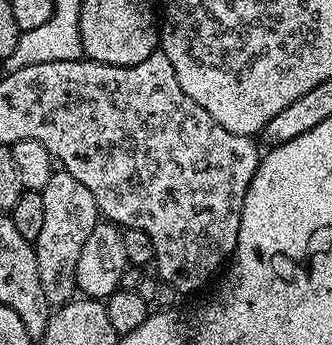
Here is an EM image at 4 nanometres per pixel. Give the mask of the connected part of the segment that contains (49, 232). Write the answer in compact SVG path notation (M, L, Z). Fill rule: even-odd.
M55 171L39 192L43 195L43 231L35 242L39 279L43 279L43 295L47 295L50 306L60 307L78 296L75 267L79 267L83 243L91 239L91 231L99 224L99 214L91 191L70 173Z

